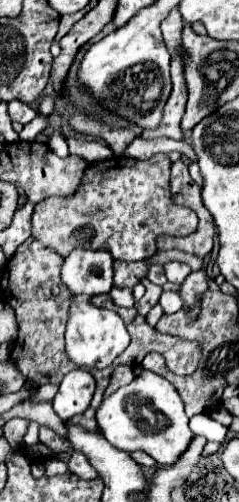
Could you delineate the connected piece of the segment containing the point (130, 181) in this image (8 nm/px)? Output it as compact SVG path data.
M155 154L149 160L133 160L115 156L103 162L89 164L85 170L85 182L73 198L47 198L39 202L31 216L31 236L43 246L57 250L59 256L67 258L73 250L107 250L115 260L145 260L157 252L159 236L189 236L197 228L197 214L189 208L175 206L169 196L169 156Z

